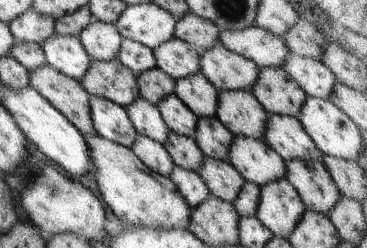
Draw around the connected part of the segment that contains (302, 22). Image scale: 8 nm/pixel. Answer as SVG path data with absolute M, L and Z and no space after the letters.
M299 19L284 34L282 40L291 54L304 58L312 58L313 60L322 60L324 47L327 43L323 35L305 19Z

